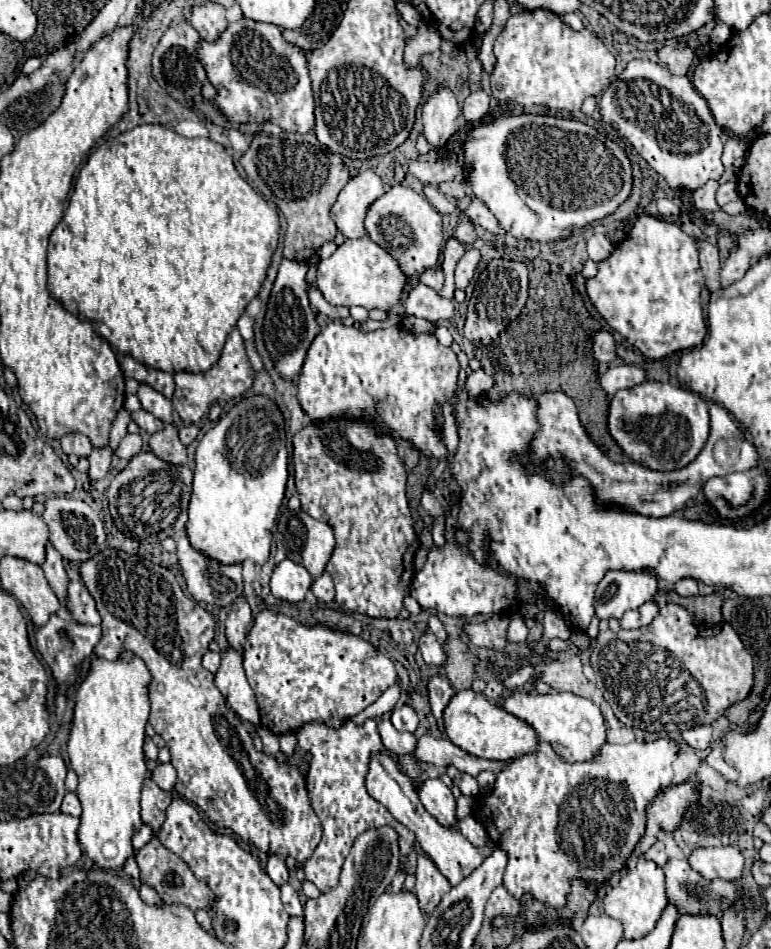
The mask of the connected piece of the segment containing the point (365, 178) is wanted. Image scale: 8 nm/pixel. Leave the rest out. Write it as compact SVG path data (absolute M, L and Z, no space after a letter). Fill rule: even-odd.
M372 169L352 177L332 205L332 219L338 231L348 239L366 237L364 219L370 205L382 197L384 181Z

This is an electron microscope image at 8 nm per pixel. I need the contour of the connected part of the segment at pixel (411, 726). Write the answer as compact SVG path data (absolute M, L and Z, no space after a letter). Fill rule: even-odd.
M408 705L400 707L400 709L394 709L392 711L392 725L398 729L398 731L410 731L414 733L416 727L418 727L418 717L416 717L416 711Z

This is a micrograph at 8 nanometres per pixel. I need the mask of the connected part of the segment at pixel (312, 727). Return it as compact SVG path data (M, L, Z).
M368 719L364 721L362 725L356 725L352 721L346 721L342 727L334 729L330 725L324 725L324 723L306 723L300 727L298 731L298 745L302 749L308 749L312 759L310 759L310 769L308 769L308 775L306 775L306 789L308 789L308 795L310 795L310 801L312 801L312 809L316 811L322 827L324 827L324 833L322 833L322 841L318 843L316 851L312 853L312 857L304 863L304 873L306 873L306 879L312 881L322 893L330 891L336 887L338 883L338 877L340 877L340 863L344 863L346 855L350 853L350 847L354 843L354 839L364 833L366 829L372 829L372 827L382 827L382 825L392 825L398 835L400 835L400 853L402 853L402 859L400 859L400 867L404 873L414 873L416 871L416 847L414 847L414 833L410 833L404 825L400 825L396 819L392 819L392 815L378 803L374 801L368 793L366 793L366 787L364 787L364 777L366 777L366 771L368 771L368 757L370 753L376 753L376 751L386 751L386 747L382 745L380 741L380 735L376 731L376 721L374 719Z

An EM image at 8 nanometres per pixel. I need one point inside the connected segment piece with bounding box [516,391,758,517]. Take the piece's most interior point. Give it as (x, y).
(560, 435)

